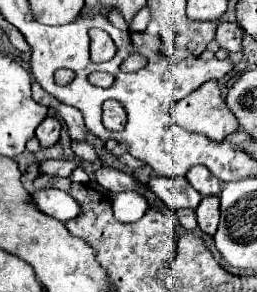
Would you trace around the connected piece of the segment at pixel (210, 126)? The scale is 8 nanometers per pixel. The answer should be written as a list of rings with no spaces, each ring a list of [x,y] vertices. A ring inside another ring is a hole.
[[[216,81],[204,83],[188,97],[179,100],[170,114],[175,123],[186,131],[202,133],[214,141],[224,141],[226,135],[240,129],[240,123],[226,107]]]

